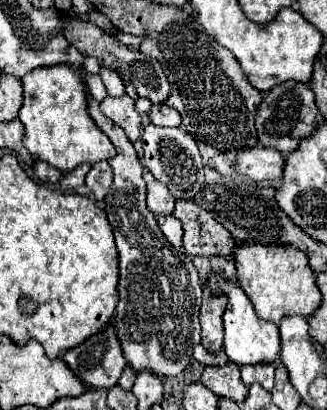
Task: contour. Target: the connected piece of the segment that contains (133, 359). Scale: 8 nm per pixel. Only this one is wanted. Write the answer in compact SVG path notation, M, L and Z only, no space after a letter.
M89 96L89 114L93 116L95 124L109 136L109 140L117 148L117 156L109 160L109 166L113 170L113 192L105 198L105 214L115 234L115 244L119 250L119 304L115 310L115 328L117 338L123 348L123 356L127 360L127 366L135 372L151 370L151 374L159 378L169 378L181 374L191 360L193 348L199 344L201 336L201 324L199 324L199 310L201 310L201 278L197 268L193 266L191 258L187 254L177 252L167 238L163 238L163 232L157 226L155 214L147 210L145 206L145 180L143 180L143 166L137 160L137 152L133 144L127 140L123 130L115 126L109 118L105 118L99 112L99 104Z

